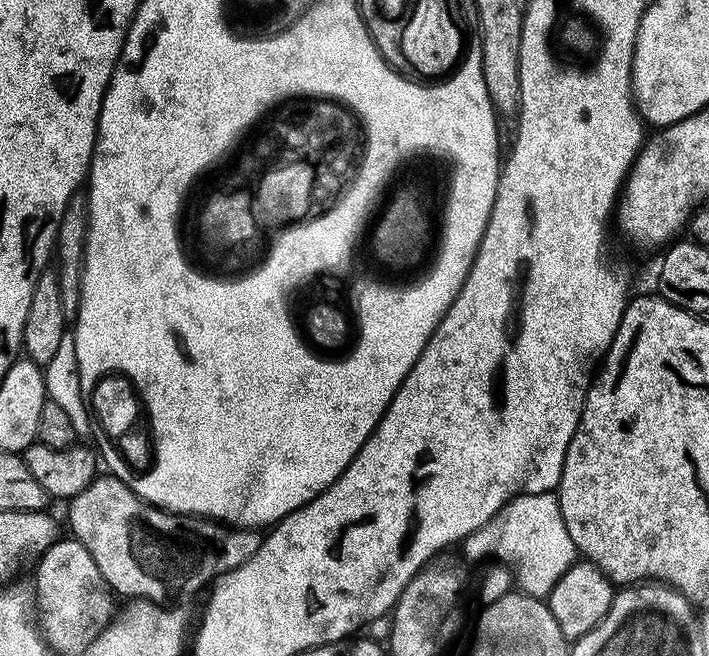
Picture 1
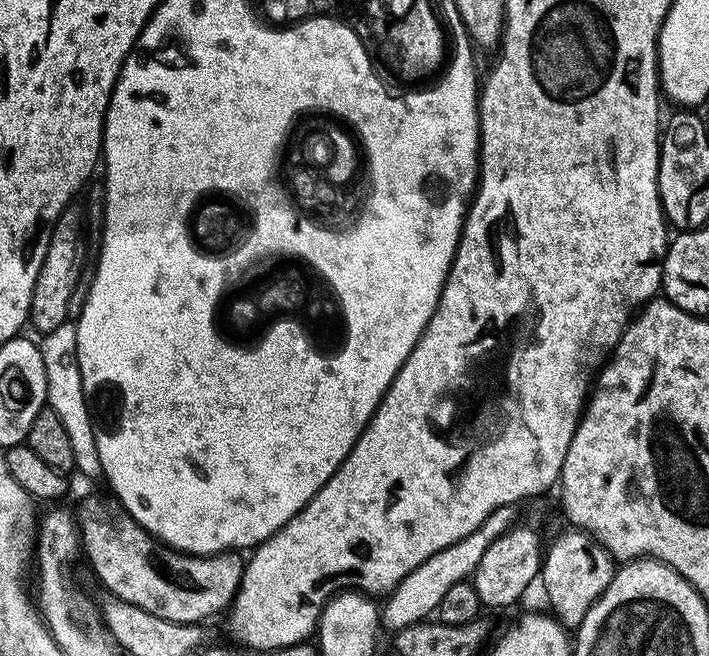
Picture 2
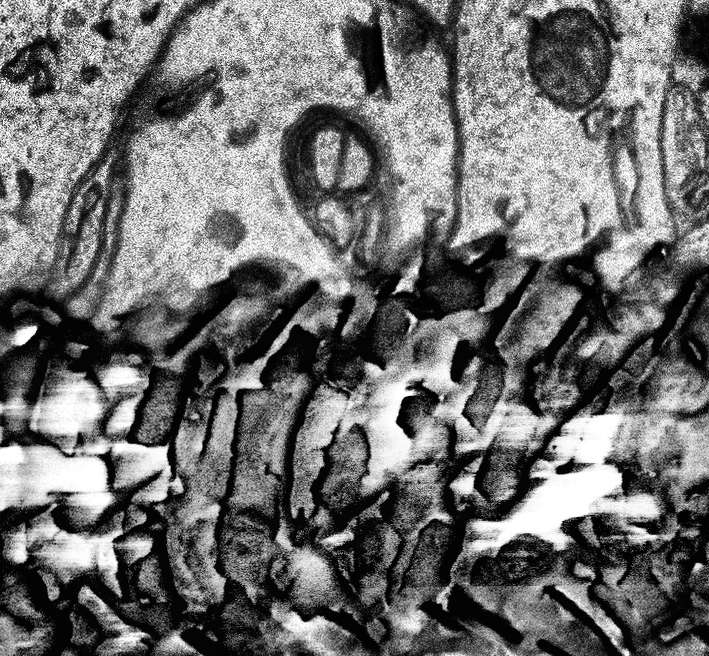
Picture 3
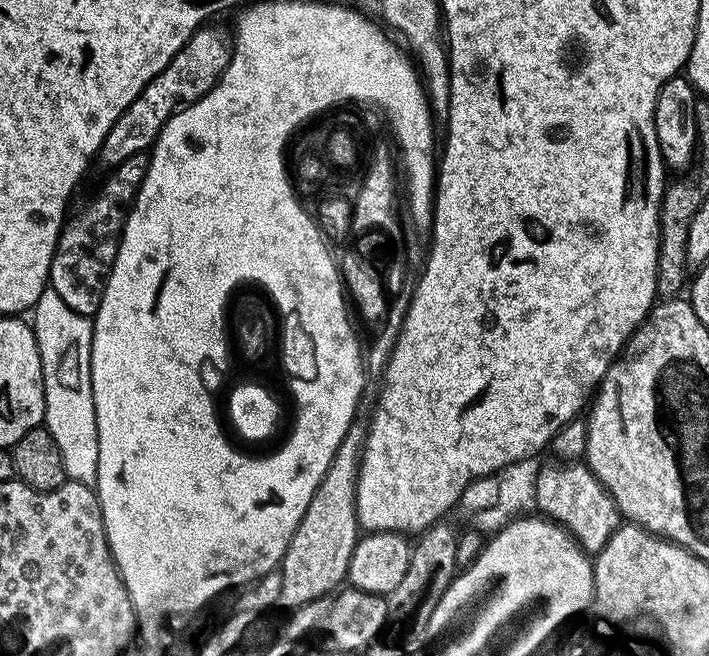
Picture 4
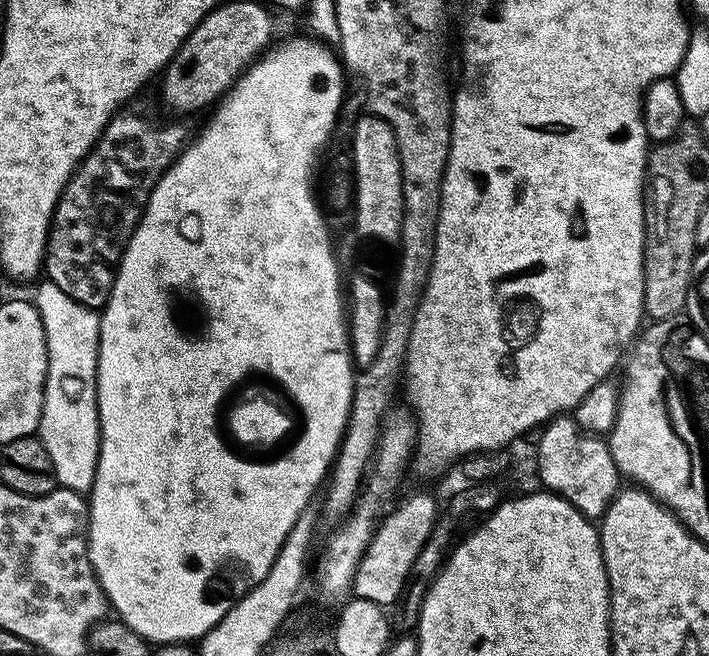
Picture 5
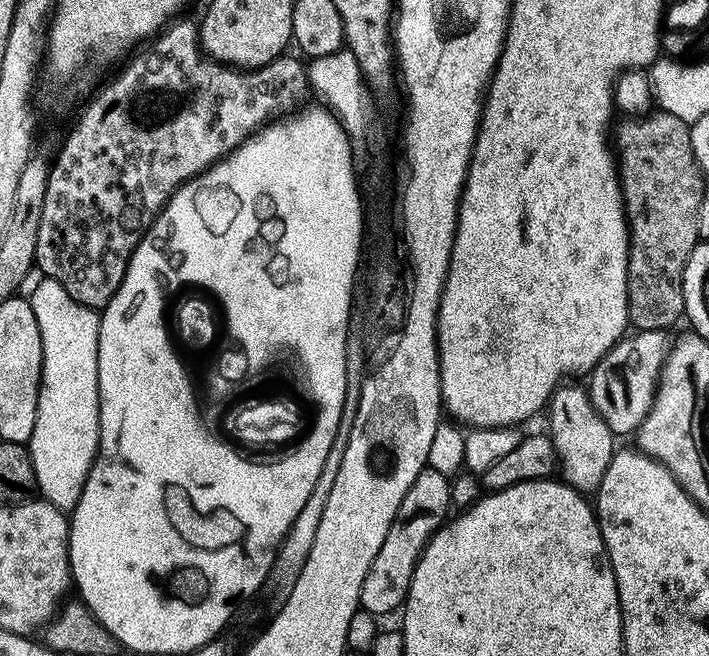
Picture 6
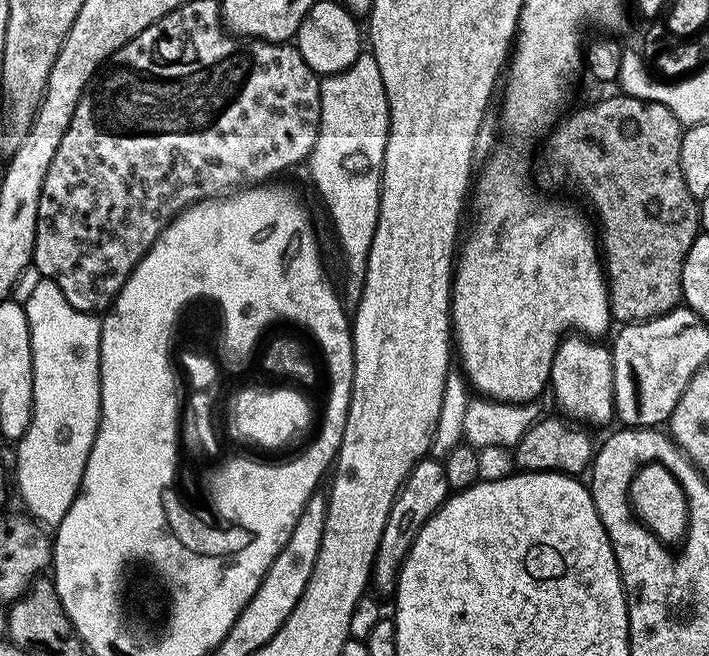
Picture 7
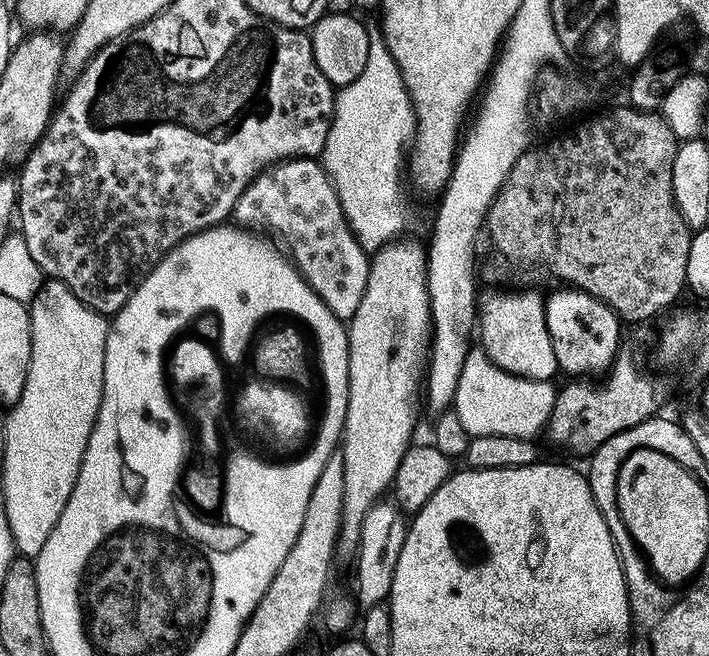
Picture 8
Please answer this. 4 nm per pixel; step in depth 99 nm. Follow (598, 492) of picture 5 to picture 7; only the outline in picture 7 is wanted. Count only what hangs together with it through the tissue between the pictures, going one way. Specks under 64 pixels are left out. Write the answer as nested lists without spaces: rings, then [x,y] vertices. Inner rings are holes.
[[[568,334],[561,339],[560,345],[550,366],[550,392],[556,395],[560,403],[559,411],[565,417],[576,422],[590,424],[613,423],[615,406],[614,366],[612,365],[612,350],[607,343],[583,334]]]

